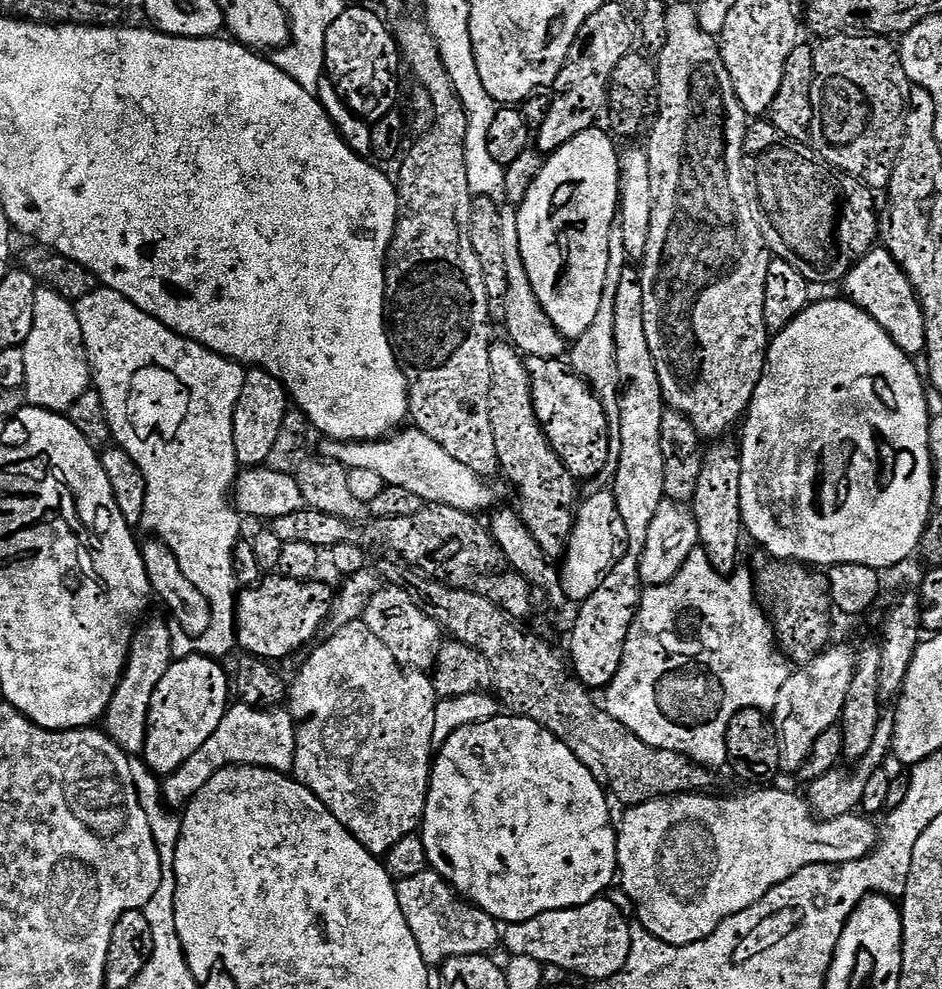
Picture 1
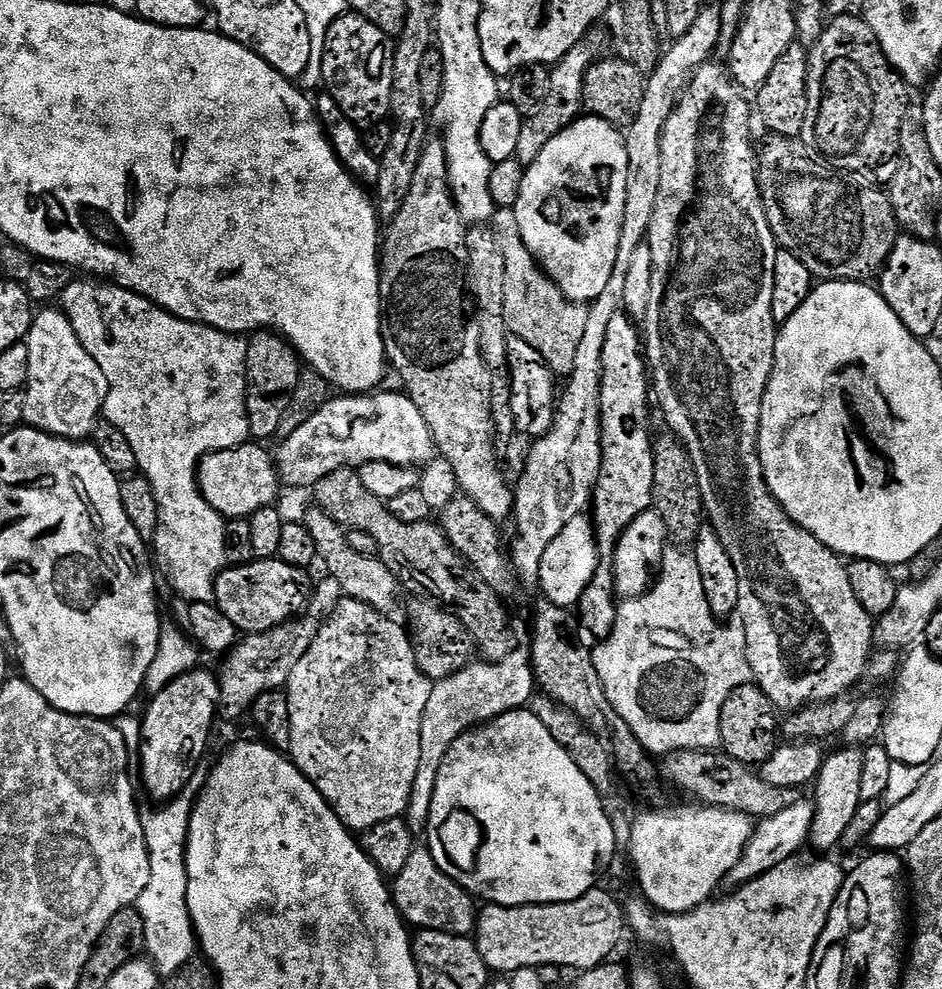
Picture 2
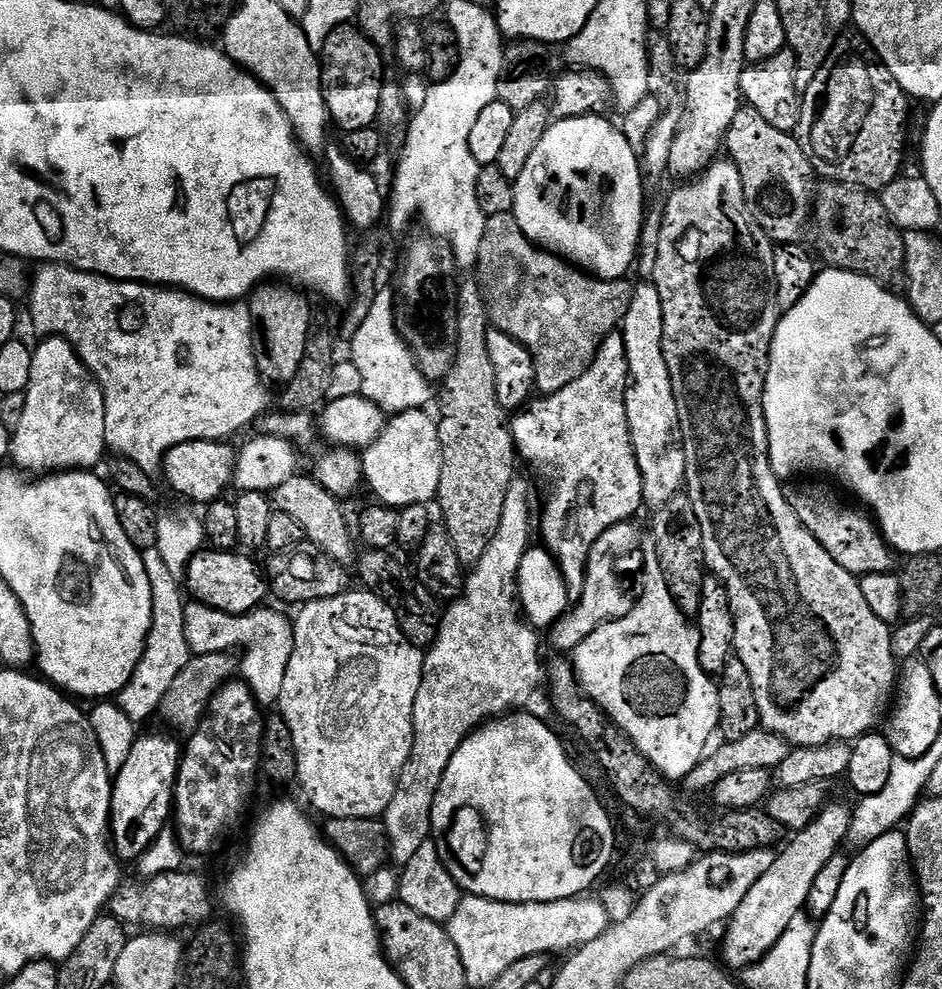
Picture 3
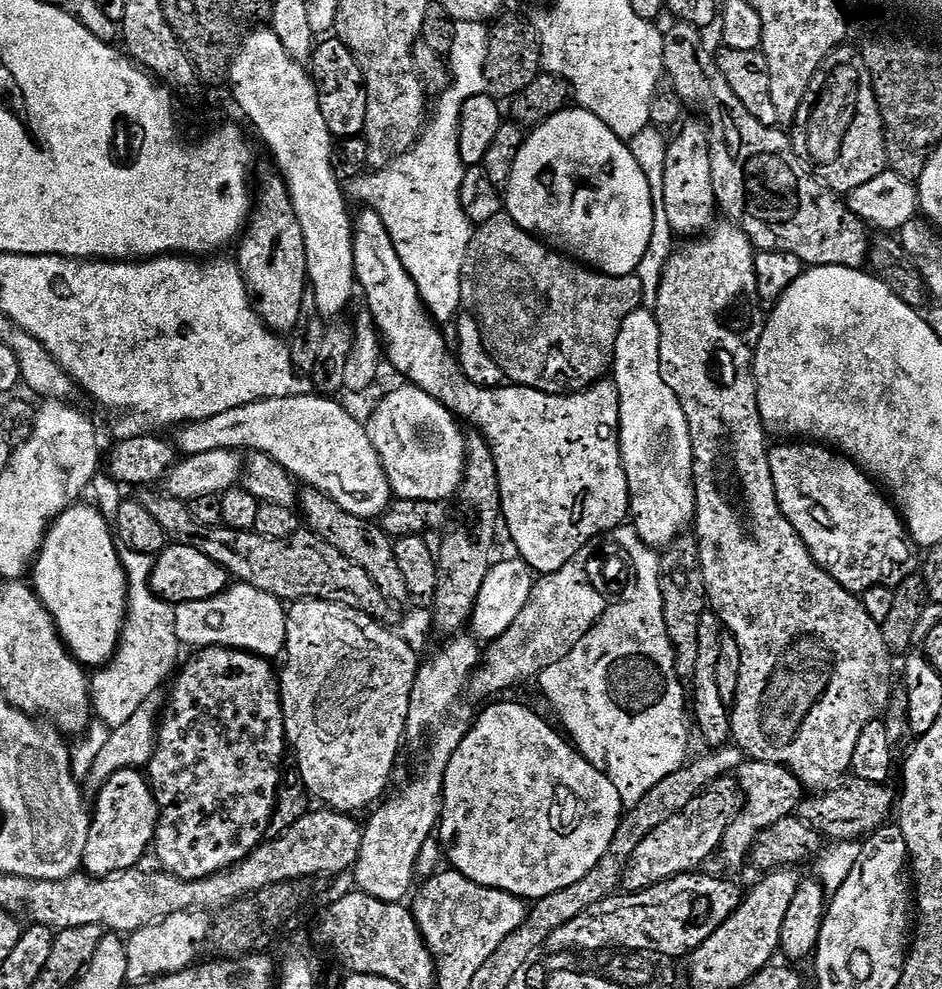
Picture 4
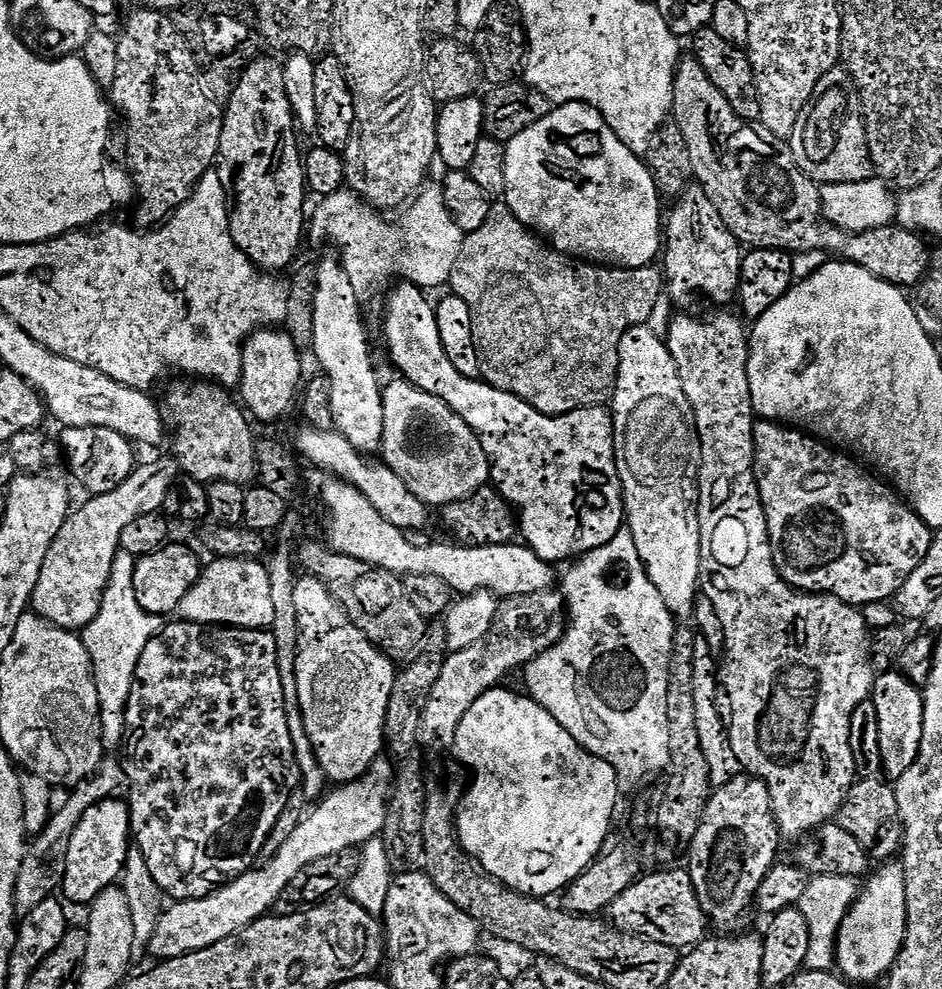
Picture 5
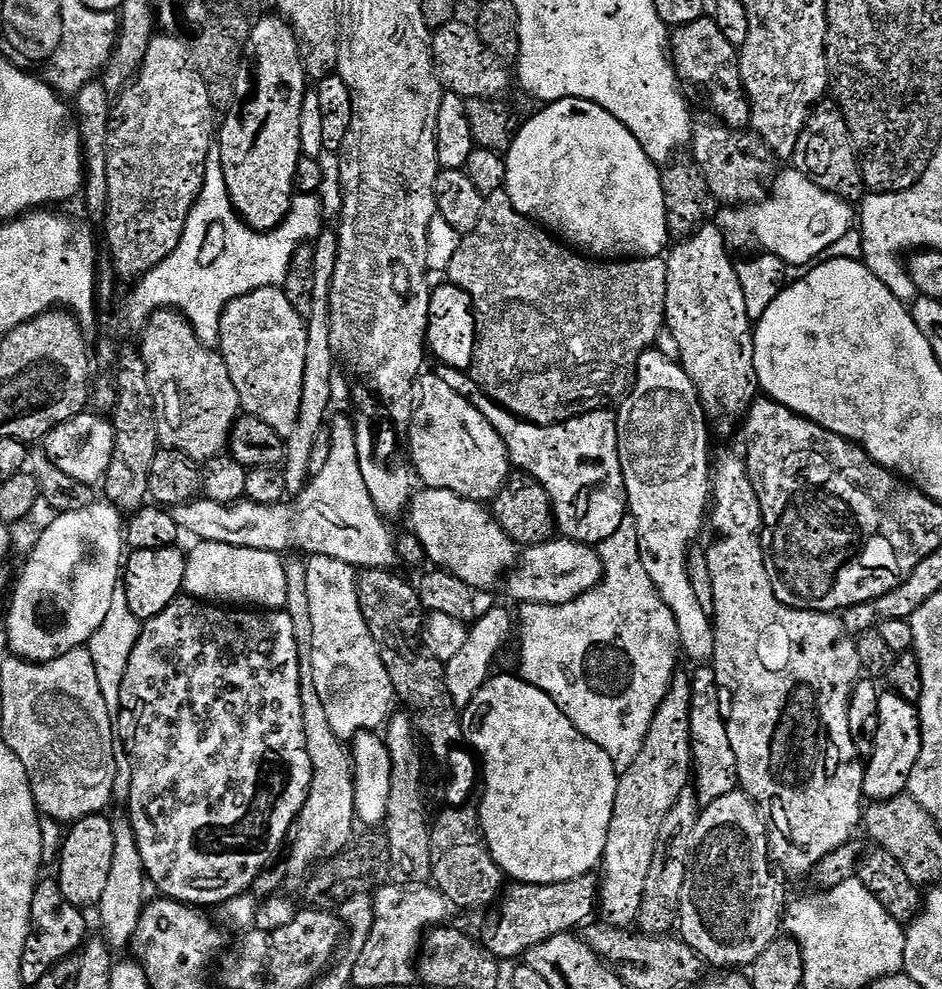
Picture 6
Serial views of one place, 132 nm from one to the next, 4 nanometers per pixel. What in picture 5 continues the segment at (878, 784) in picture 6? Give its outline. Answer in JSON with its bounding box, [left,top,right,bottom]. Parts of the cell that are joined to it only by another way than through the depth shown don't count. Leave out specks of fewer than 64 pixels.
[872,670,925,782]

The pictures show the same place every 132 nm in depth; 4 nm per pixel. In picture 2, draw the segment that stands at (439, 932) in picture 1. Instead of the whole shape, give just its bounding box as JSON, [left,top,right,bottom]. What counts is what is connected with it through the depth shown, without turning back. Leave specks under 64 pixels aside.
[390,846,478,937]

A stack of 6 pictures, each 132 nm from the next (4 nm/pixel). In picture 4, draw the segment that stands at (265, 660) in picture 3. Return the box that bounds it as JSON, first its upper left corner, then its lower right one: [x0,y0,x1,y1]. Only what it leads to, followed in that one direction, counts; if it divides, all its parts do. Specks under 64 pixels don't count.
[174,582,288,658]

